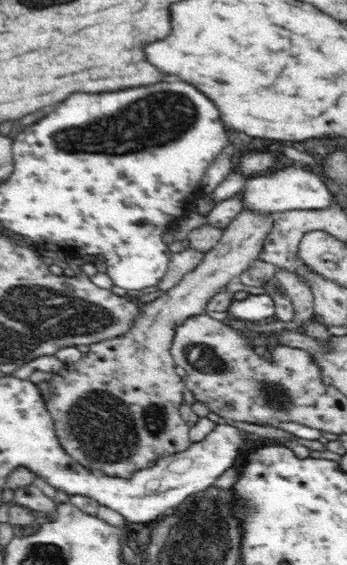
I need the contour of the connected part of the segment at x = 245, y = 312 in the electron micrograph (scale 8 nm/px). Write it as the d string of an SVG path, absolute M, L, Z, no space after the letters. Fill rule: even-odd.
M249 294L243 300L233 299L227 312L228 317L236 324L253 321L262 323L266 317L275 315L275 306L270 295Z

